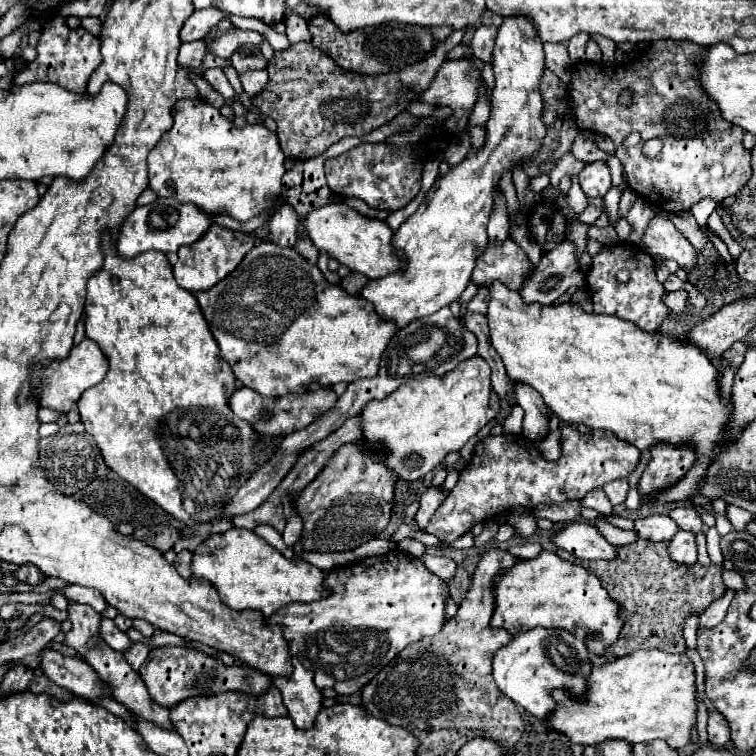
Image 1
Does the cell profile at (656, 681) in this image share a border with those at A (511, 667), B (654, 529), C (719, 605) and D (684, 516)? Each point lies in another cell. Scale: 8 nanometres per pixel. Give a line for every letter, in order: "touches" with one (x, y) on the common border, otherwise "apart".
A: touches (569, 694)
B: apart
C: apart
D: apart

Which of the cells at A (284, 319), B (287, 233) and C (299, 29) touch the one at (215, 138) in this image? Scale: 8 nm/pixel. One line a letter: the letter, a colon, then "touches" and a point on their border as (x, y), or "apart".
A: apart
B: touches (275, 211)
C: apart

